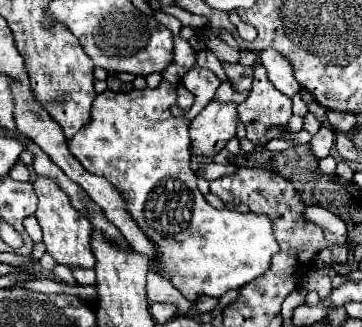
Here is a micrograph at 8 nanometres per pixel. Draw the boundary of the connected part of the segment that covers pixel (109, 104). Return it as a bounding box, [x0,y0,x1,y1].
[68,81,278,303]

